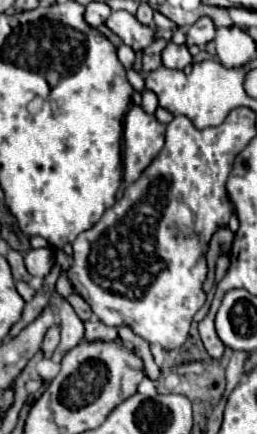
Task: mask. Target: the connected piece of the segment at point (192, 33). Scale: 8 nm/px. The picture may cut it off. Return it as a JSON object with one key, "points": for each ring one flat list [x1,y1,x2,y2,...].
{"points":[[201,17,195,25,189,27,187,31,187,45,197,45,197,47,203,47,207,45,209,41,215,39,215,23,211,17]]}

